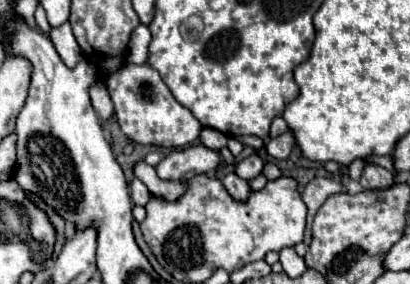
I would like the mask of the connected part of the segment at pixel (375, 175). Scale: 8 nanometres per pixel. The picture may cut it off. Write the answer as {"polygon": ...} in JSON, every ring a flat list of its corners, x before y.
{"polygon":[[367,164,361,176,361,186,365,190,377,190,377,188,387,188,393,184,393,174,377,164]]}

